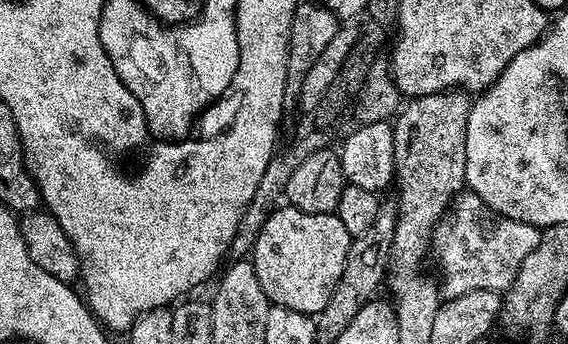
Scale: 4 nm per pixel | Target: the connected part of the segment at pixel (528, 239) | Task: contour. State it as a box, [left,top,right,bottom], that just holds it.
[435,193,541,299]

